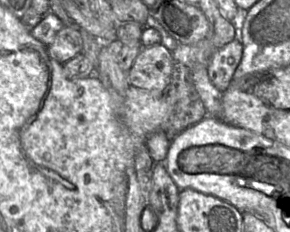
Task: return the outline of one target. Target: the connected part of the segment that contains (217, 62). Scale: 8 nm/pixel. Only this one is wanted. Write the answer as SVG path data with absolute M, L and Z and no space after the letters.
M235 38L212 55L207 72L210 81L220 92L223 93L230 85L242 53L242 42Z

